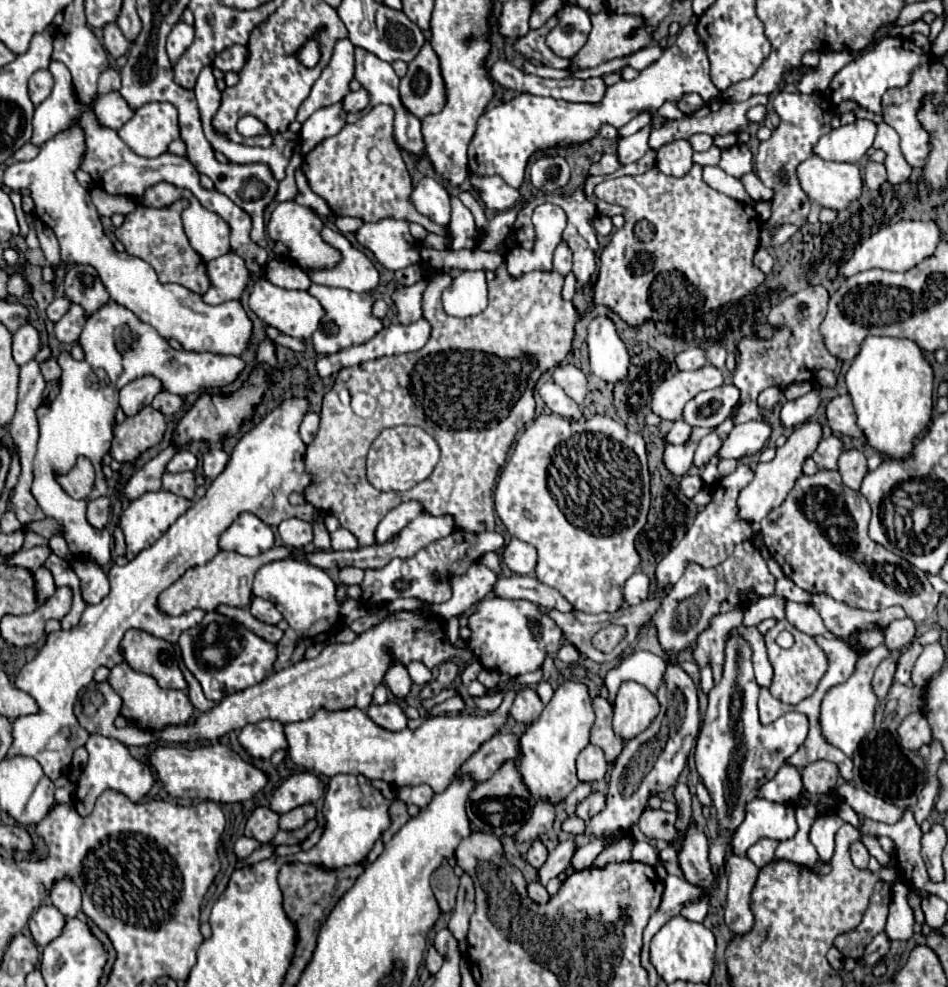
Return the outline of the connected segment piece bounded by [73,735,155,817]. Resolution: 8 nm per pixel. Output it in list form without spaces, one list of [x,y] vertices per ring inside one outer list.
[[[91,735],[89,741],[85,743],[85,749],[89,751],[89,763],[87,767],[83,769],[83,775],[81,775],[81,781],[77,783],[77,793],[75,793],[75,807],[79,811],[81,817],[87,817],[93,813],[93,807],[95,807],[95,801],[97,797],[105,791],[105,789],[115,789],[115,791],[121,791],[125,793],[131,801],[139,801],[143,799],[149,789],[153,787],[155,783],[155,775],[151,771],[151,767],[139,759],[135,759],[131,755],[131,751],[117,739],[109,739],[109,737],[103,737],[103,735]]]

